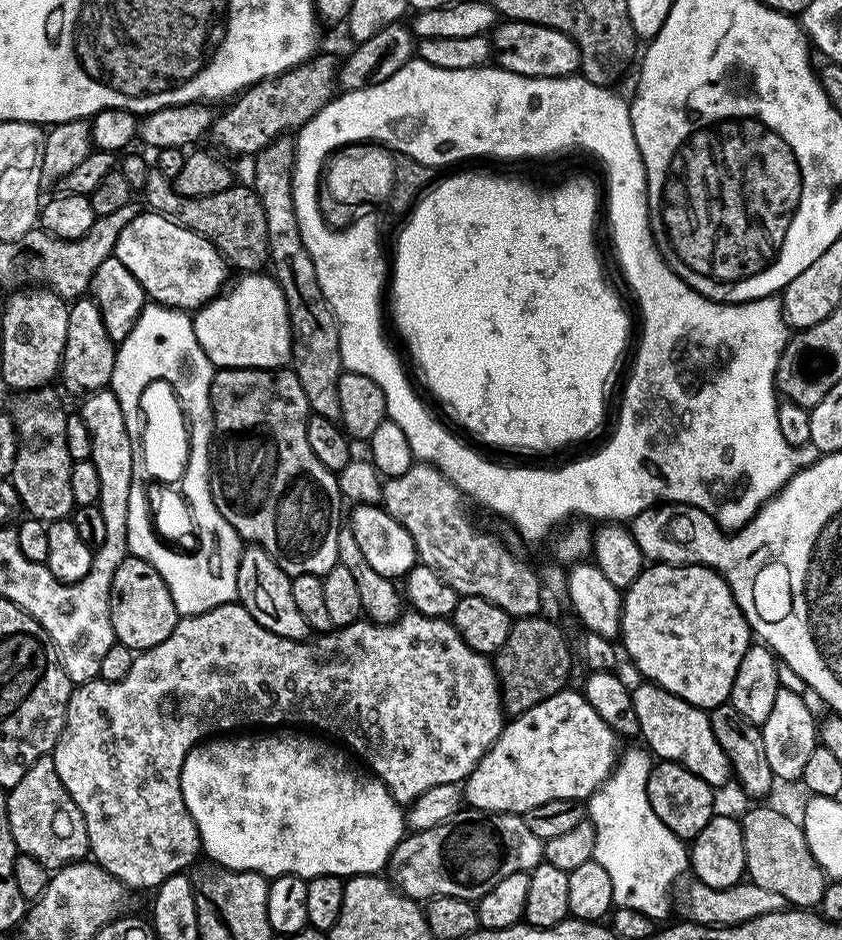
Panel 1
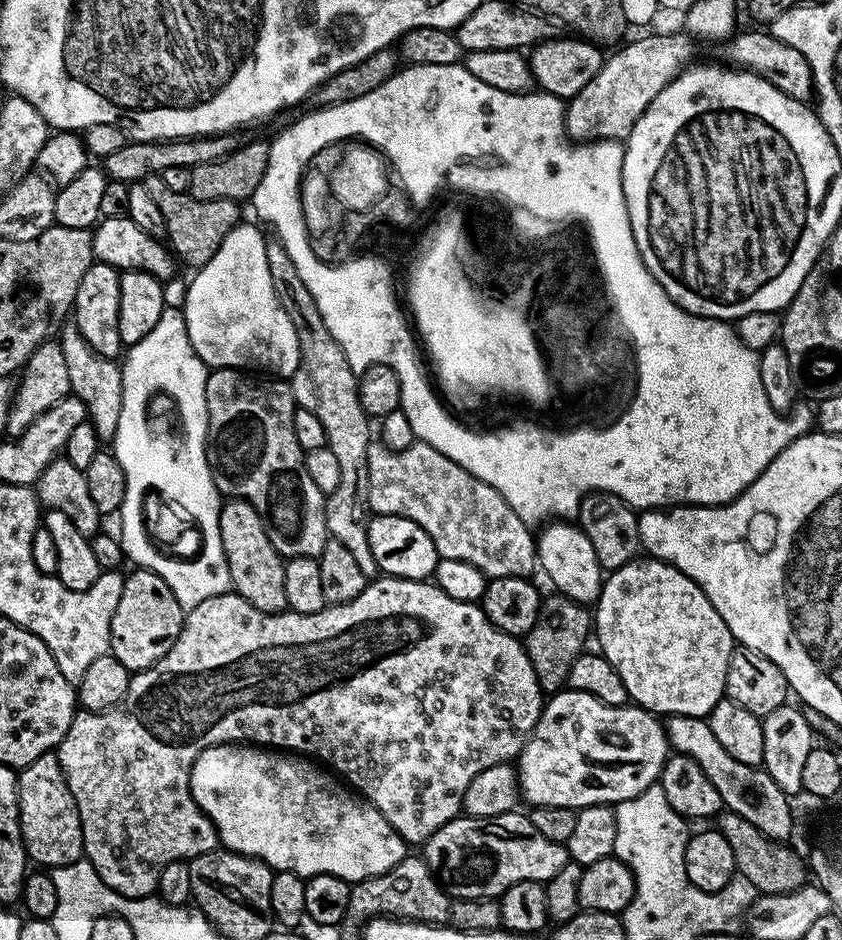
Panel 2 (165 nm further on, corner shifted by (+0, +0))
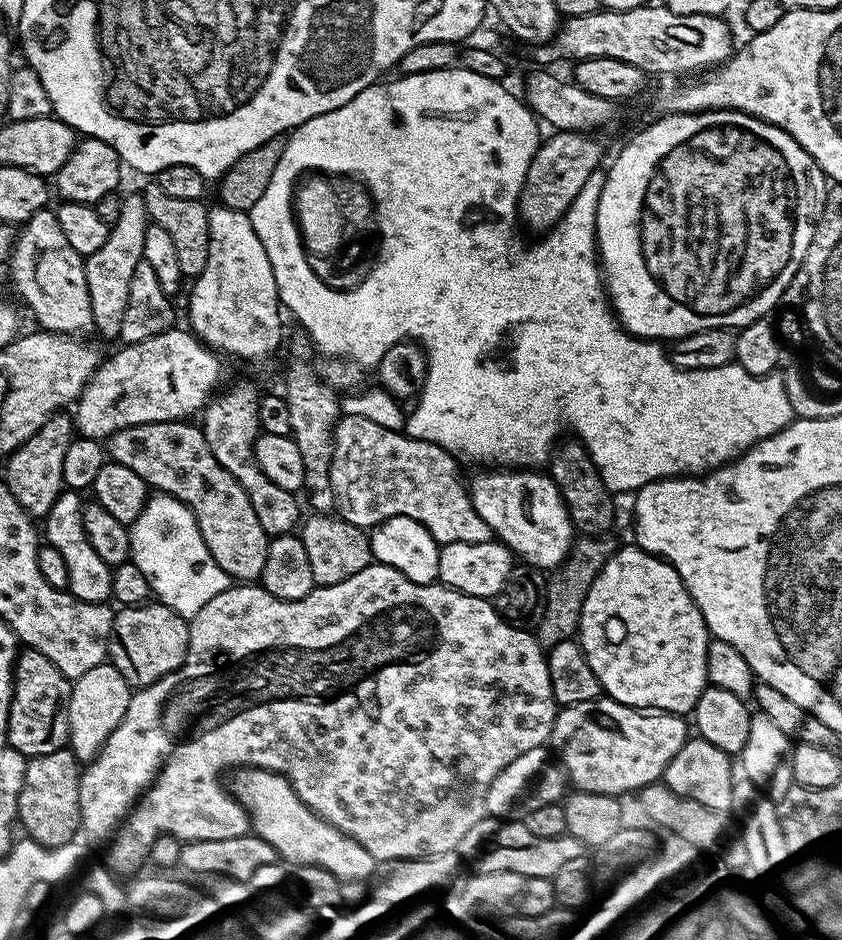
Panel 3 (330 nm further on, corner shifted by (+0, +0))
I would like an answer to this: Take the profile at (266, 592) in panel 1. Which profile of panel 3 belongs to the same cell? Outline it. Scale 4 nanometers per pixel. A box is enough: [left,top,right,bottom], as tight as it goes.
[106,422,270,582]

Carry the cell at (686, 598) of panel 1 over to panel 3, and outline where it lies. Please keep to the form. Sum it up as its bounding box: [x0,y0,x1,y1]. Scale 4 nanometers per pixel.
[576,547,706,722]

